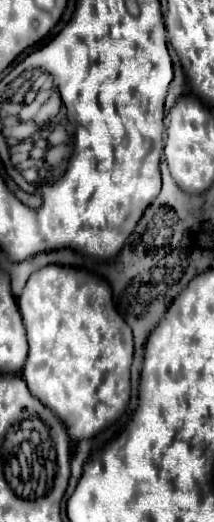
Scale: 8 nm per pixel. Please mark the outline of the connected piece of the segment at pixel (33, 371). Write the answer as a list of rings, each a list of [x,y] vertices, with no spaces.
[[[45,266],[31,274],[17,302],[29,340],[29,358],[21,372],[29,392],[65,424],[73,440],[93,438],[123,414],[123,404],[127,408],[131,398],[129,368],[133,362],[133,334],[129,324],[125,328],[125,320],[115,308],[109,284],[103,278],[95,280],[93,274],[83,270]]]

